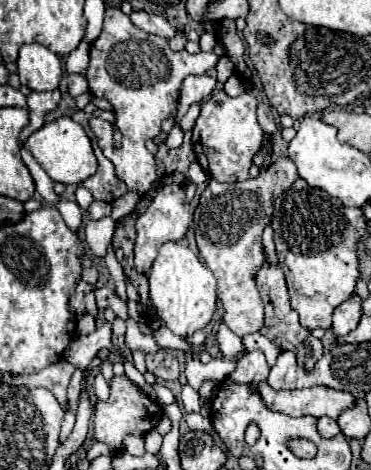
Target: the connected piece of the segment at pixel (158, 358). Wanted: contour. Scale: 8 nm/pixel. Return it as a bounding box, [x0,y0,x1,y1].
[145,351,179,381]

